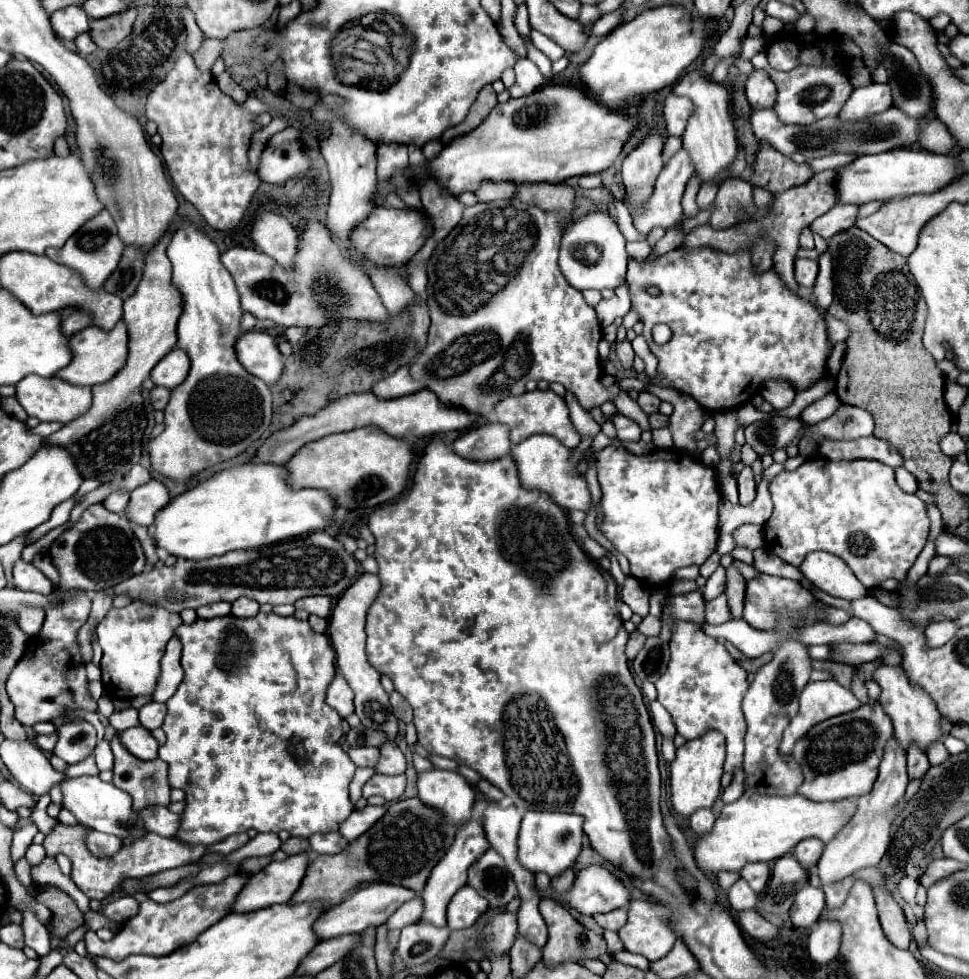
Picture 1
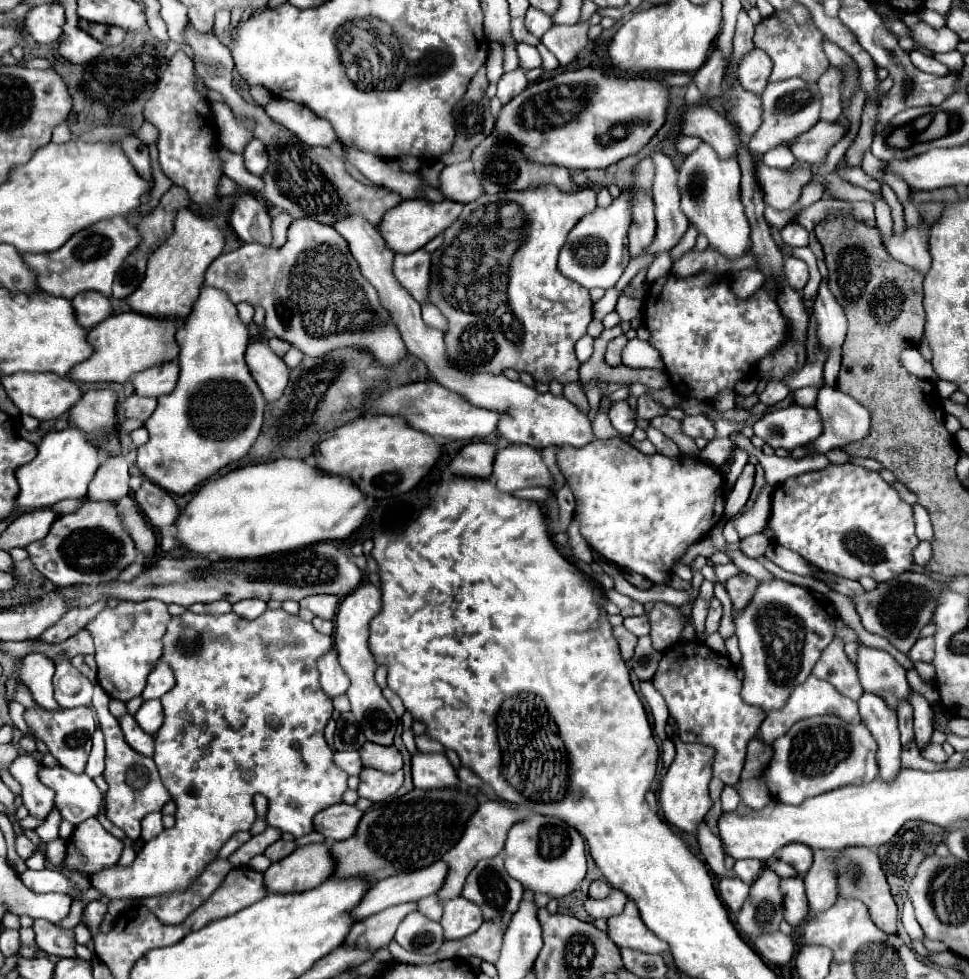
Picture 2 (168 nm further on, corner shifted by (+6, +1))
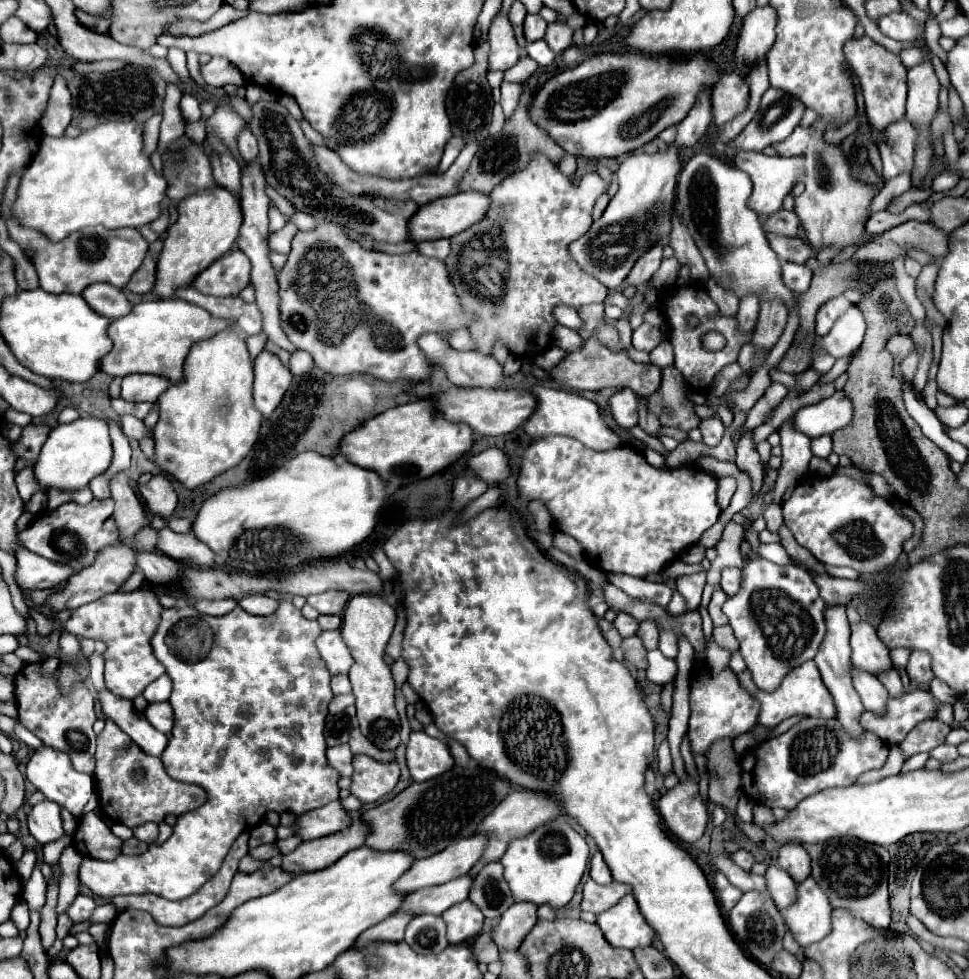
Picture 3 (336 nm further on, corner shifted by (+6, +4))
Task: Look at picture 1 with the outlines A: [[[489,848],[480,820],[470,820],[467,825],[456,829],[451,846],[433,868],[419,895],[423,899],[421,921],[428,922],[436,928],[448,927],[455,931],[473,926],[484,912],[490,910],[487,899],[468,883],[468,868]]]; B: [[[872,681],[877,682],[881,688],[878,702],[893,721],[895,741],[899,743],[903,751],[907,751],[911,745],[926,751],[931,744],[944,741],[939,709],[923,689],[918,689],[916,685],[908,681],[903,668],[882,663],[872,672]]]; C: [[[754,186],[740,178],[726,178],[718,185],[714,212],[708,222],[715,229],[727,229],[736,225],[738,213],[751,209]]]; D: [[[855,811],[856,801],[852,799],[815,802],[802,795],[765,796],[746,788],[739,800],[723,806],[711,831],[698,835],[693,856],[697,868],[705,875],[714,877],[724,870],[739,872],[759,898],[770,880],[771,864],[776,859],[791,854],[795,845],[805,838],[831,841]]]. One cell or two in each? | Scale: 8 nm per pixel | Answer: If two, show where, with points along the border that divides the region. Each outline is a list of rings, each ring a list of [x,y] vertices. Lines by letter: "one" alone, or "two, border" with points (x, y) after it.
A: two, border (468, 883), (465, 883), (448, 901), (446, 908), (447, 926)
B: one
C: one
D: two, border (770, 864), (764, 861), (749, 862), (738, 871)

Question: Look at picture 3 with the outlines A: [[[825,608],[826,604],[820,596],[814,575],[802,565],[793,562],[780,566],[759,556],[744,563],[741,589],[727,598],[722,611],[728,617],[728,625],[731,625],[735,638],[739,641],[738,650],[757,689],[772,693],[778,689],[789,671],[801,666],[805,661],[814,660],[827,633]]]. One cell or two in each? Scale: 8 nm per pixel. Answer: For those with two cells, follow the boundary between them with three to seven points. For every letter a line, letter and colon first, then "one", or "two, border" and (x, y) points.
A: one

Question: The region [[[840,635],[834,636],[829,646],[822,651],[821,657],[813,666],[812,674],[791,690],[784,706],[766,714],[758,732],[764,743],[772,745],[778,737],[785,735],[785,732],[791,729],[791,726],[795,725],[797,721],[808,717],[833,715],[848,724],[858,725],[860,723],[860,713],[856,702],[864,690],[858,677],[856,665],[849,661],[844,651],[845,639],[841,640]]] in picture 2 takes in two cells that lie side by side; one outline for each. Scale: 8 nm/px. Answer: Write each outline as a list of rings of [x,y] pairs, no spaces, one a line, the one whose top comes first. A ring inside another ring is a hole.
[[[840,635],[834,636],[829,646],[822,651],[821,657],[813,666],[812,674],[833,685],[841,696],[857,702],[864,690],[856,665],[849,661],[844,651],[845,639],[841,640]]]
[[[810,674],[805,681],[802,681],[799,685],[795,686],[795,689],[791,690],[791,694],[786,703],[784,703],[784,706],[766,714],[758,734],[764,743],[772,745],[778,737],[785,735],[785,732],[791,729],[791,726],[795,725],[797,721],[822,715],[833,715],[852,725],[860,723],[860,713],[856,701],[841,696],[829,682],[822,681],[822,679],[818,679],[815,675]]]

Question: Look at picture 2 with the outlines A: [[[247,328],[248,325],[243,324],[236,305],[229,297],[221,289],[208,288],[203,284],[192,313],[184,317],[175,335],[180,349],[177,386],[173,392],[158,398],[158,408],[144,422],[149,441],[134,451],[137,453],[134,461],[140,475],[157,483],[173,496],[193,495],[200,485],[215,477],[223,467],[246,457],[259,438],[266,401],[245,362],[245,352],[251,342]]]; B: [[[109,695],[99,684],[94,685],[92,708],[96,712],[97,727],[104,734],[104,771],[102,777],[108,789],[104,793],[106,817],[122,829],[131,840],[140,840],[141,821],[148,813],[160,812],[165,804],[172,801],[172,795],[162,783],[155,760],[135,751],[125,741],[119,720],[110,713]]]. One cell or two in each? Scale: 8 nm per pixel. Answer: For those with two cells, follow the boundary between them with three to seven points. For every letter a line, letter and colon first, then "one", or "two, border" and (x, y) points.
A: one
B: one

